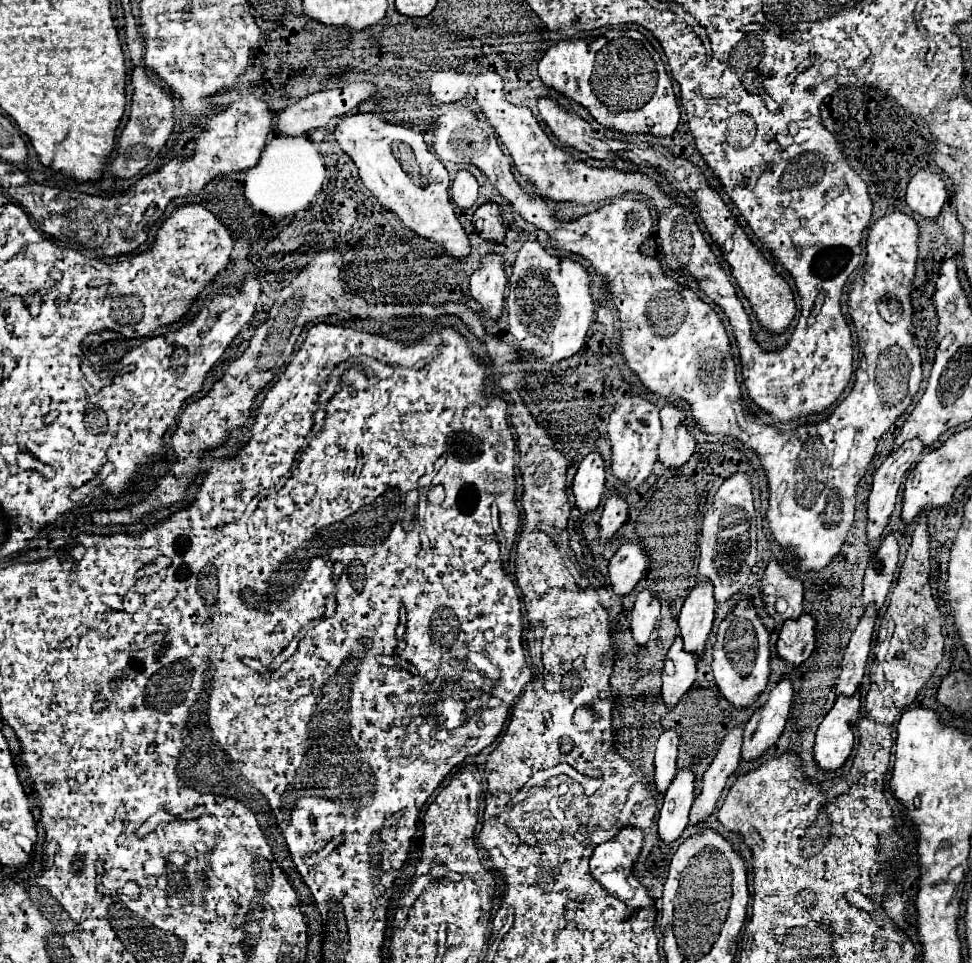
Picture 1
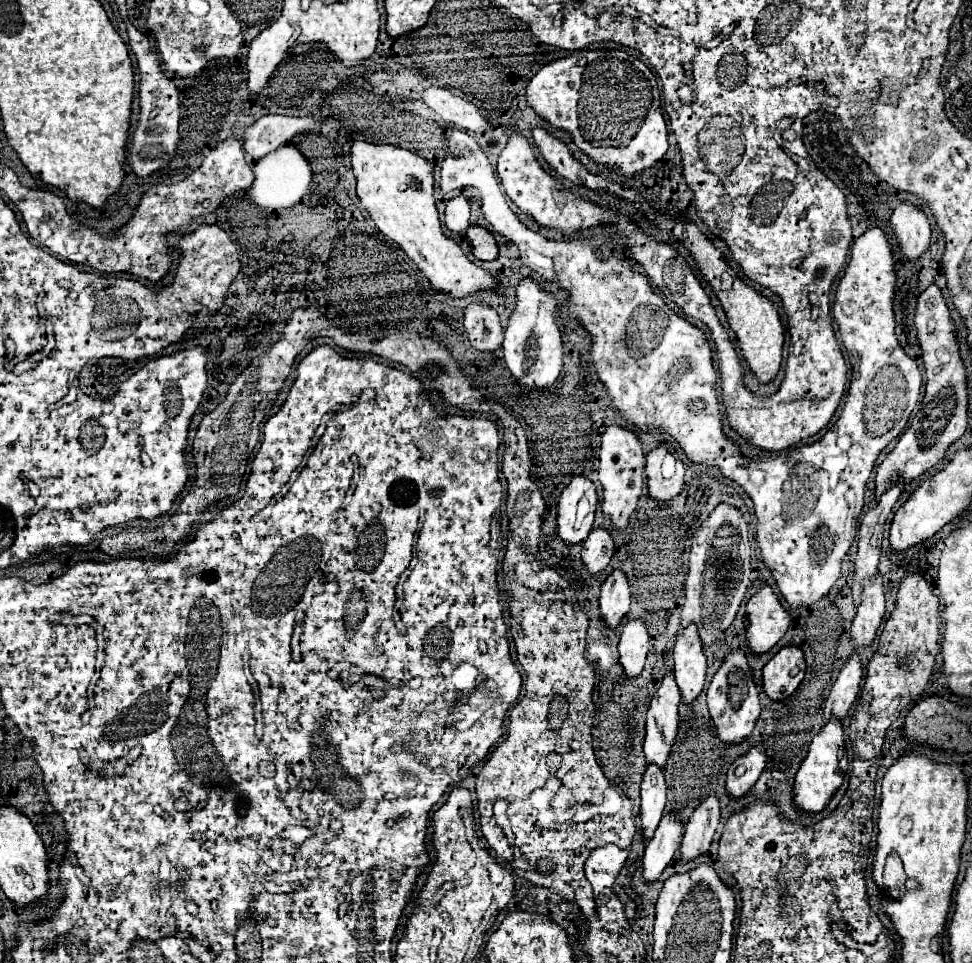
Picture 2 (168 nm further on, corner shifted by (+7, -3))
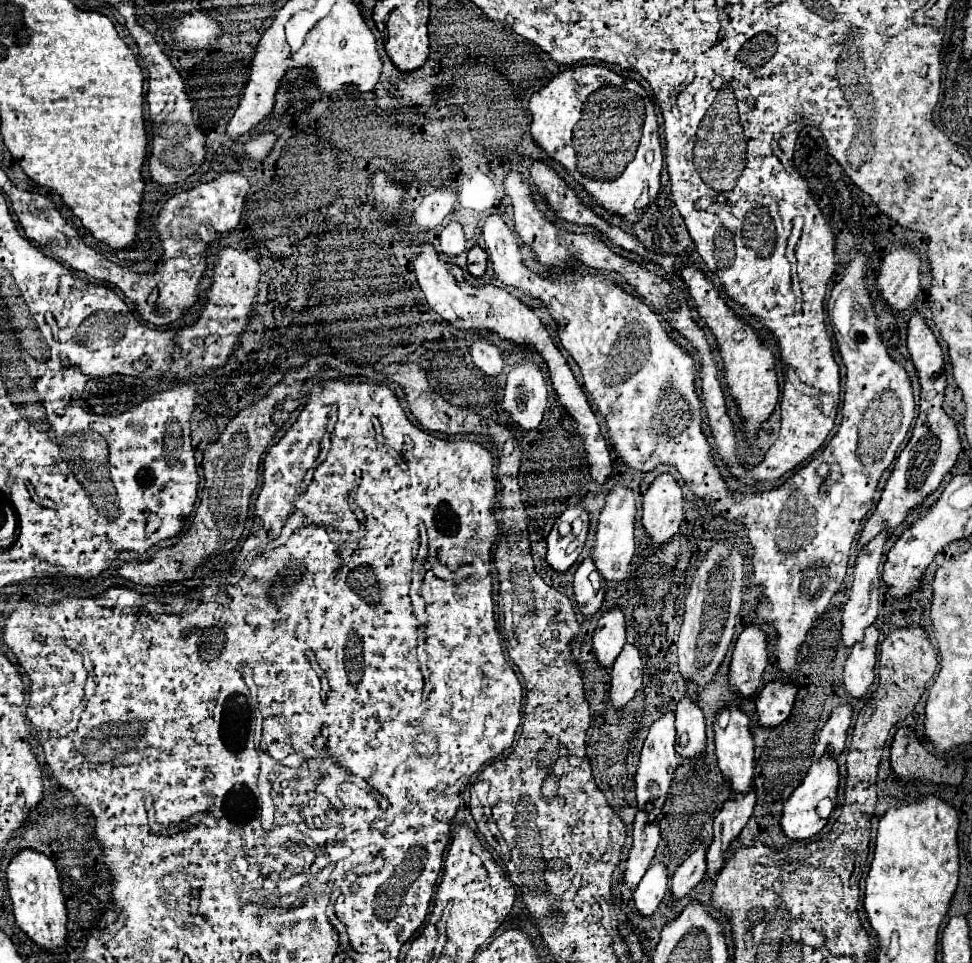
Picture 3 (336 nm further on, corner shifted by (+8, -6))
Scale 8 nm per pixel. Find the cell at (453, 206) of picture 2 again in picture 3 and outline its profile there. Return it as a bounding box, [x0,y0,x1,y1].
[439,221,465,259]

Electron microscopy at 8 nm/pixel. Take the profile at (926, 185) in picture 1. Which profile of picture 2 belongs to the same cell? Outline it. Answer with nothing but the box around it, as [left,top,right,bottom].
[890,202,932,260]

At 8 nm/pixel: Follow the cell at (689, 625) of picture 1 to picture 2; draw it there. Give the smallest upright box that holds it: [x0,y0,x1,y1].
[674,624,706,702]

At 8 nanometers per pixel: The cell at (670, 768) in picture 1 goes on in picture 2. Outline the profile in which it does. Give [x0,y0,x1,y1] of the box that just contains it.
[640,764,666,840]

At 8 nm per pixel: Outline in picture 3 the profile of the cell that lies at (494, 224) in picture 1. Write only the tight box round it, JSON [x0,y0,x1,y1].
[467,247,487,277]

